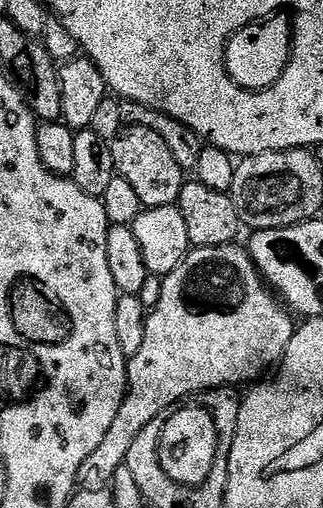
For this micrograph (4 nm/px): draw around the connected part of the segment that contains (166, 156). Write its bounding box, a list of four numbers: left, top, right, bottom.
[109,124,188,208]

